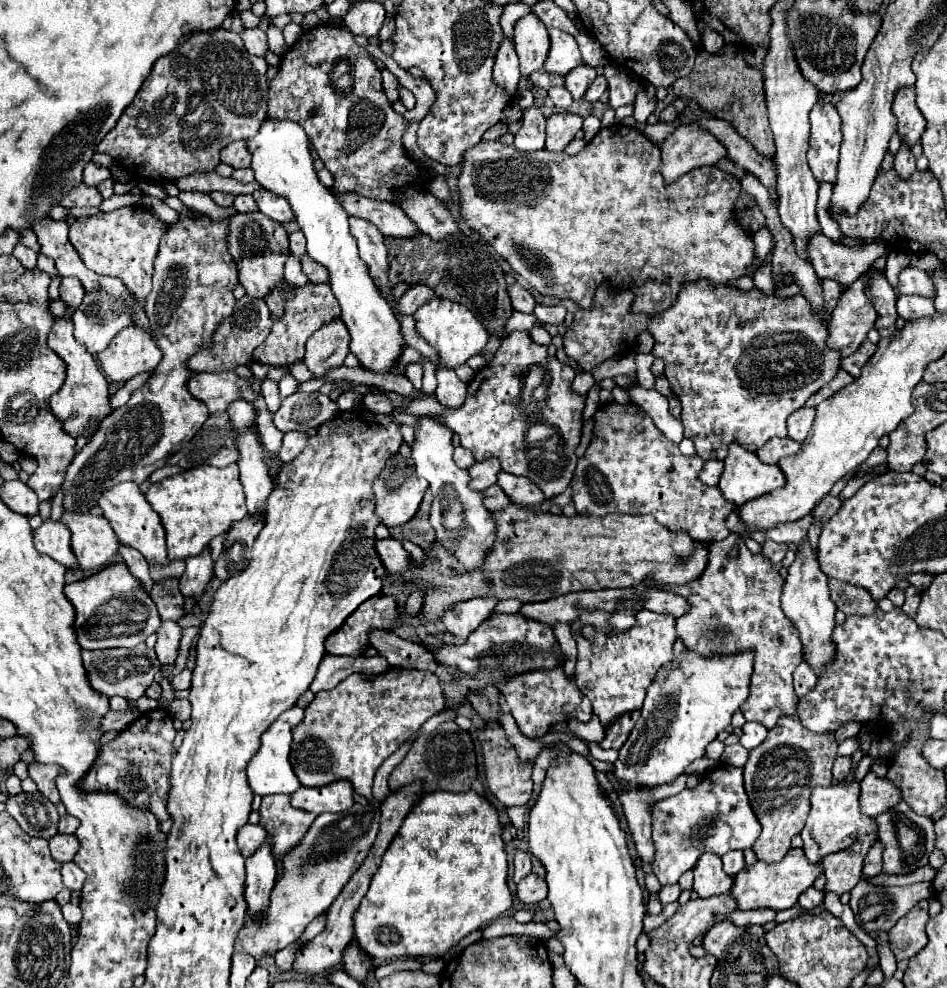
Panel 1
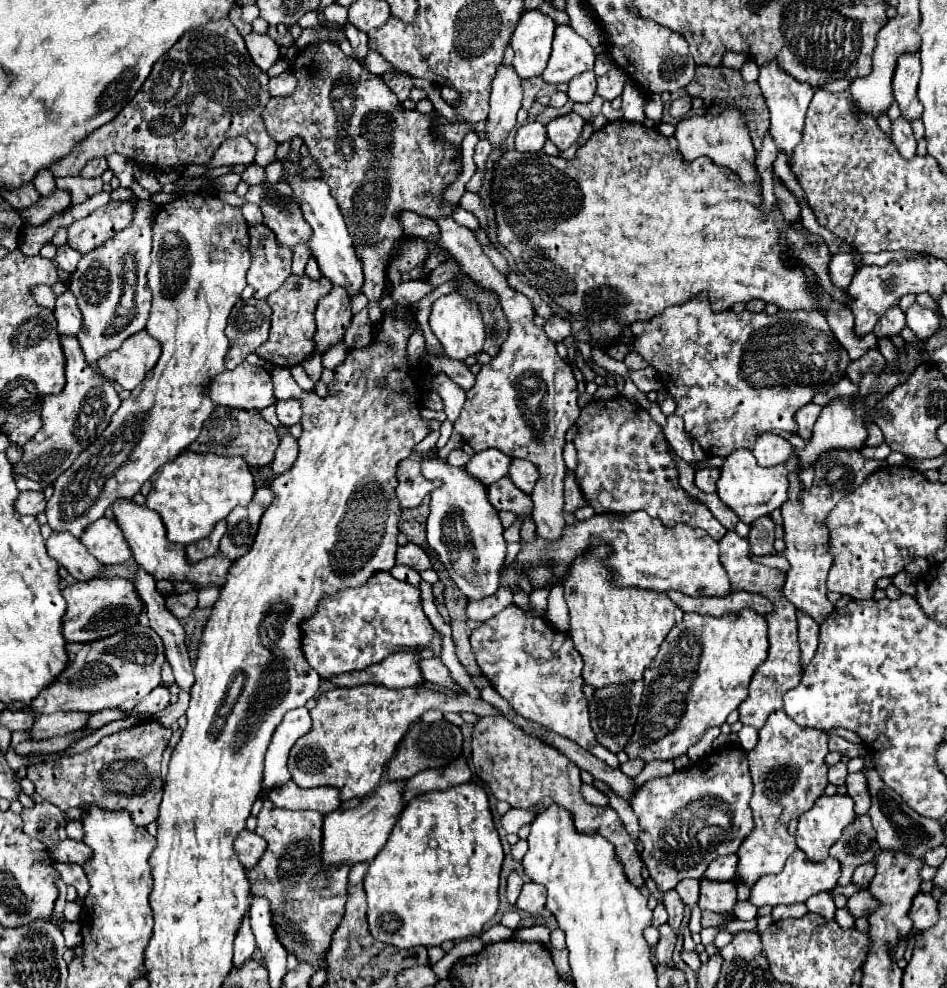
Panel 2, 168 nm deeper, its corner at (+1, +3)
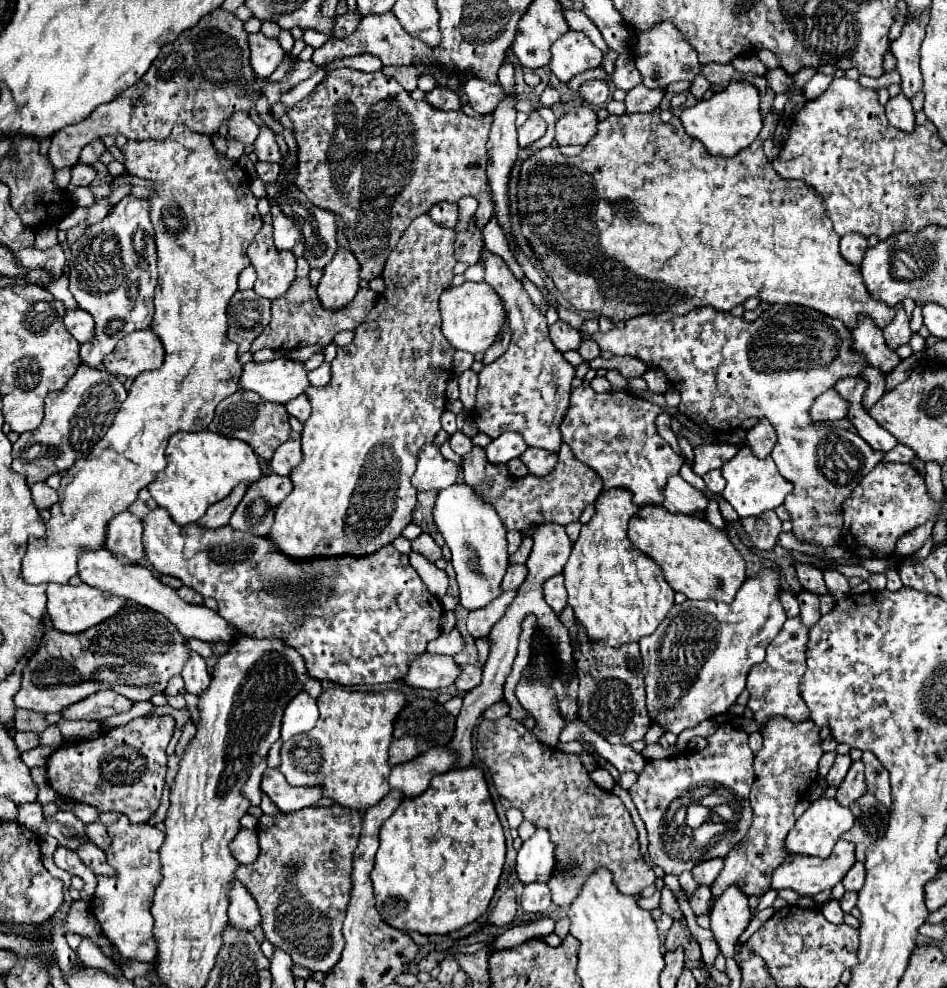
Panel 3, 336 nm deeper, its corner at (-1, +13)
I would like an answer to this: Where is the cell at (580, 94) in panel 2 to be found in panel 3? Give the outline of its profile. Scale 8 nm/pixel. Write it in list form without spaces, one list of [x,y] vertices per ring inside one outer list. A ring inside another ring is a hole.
[[[591,79],[591,81],[585,81],[581,87],[579,87],[579,95],[591,103],[591,105],[603,105],[609,97],[609,87],[605,81],[599,81],[599,79]]]

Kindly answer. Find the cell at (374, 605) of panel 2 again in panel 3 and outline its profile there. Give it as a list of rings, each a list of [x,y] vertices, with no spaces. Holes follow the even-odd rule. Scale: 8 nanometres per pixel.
[[[161,507],[151,509],[143,519],[145,557],[161,575],[171,575],[193,587],[203,597],[213,597],[219,603],[217,613],[233,627],[255,637],[279,637],[295,647],[307,663],[311,677],[341,685],[357,683],[389,683],[407,673],[407,661],[425,651],[425,645],[437,639],[439,617],[443,607],[433,597],[417,571],[409,565],[409,557],[401,555],[393,545],[365,557],[339,559],[309,559],[289,561],[269,549],[267,537],[235,531],[229,525],[221,529],[201,529],[195,523],[179,527]],[[195,539],[197,551],[187,553],[187,543]]]

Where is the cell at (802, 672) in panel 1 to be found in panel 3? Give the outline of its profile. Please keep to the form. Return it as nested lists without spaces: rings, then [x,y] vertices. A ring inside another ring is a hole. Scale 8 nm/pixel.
[[[801,591],[797,595],[797,601],[799,601],[799,607],[801,607],[801,623],[811,629],[815,627],[815,623],[819,621],[821,613],[819,613],[819,601],[817,601],[817,595],[813,593],[807,593],[807,591]]]

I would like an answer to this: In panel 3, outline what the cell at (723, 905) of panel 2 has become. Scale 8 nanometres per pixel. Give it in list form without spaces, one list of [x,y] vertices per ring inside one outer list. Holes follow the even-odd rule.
[[[727,887],[727,891],[715,899],[715,905],[709,913],[711,931],[725,957],[733,955],[733,947],[739,935],[747,929],[751,921],[749,911],[751,909],[747,905],[747,895],[743,895],[737,887]]]

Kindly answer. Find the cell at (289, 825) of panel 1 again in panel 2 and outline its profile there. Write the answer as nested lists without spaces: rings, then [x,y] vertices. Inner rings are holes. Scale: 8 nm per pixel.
[[[267,797],[263,799],[263,809],[257,815],[257,829],[255,833],[261,835],[267,841],[267,851],[261,857],[261,861],[247,871],[249,877],[249,885],[251,885],[251,895],[253,897],[265,897],[269,899],[271,905],[271,913],[273,913],[273,927],[277,933],[279,943],[287,949],[287,953],[295,955],[297,961],[305,961],[309,963],[315,971],[325,967],[325,953],[329,951],[331,945],[331,937],[337,931],[341,919],[343,919],[343,907],[347,901],[347,873],[349,873],[349,865],[341,865],[341,867],[333,867],[329,869],[327,875],[327,885],[321,889],[313,889],[311,887],[311,877],[317,873],[317,869],[321,867],[321,831],[323,831],[323,821],[321,821],[321,813],[313,813],[313,811],[285,811],[285,809],[277,809]]]

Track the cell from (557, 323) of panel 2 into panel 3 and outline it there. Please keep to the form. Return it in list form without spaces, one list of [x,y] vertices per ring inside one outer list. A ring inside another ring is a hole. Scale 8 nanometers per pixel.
[[[557,321],[549,327],[551,333],[551,341],[555,343],[555,347],[565,353],[569,349],[577,349],[581,343],[581,333],[577,329],[573,329],[571,325],[567,325],[565,321]]]

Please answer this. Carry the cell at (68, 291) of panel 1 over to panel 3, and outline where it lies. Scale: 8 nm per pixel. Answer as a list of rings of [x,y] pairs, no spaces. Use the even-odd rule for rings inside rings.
[[[67,309],[63,323],[67,327],[67,331],[79,341],[79,343],[87,343],[93,339],[93,319],[87,311],[83,309]]]

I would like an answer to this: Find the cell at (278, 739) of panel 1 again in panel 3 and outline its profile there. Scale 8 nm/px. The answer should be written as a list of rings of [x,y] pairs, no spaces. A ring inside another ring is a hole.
[[[301,691],[285,707],[283,725],[281,725],[281,741],[287,741],[293,735],[313,729],[317,719],[319,719],[319,711],[317,711],[315,699],[311,699],[305,691]]]

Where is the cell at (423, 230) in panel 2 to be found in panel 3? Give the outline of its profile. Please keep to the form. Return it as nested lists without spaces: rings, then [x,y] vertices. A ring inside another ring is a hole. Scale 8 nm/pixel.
[[[435,203],[435,207],[431,207],[427,213],[431,215],[431,219],[435,219],[435,223],[439,223],[443,227],[451,229],[457,223],[457,205]]]

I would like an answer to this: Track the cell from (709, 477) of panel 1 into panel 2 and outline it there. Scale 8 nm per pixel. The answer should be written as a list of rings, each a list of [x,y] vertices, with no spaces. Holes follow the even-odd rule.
[[[703,467],[703,469],[697,469],[695,471],[695,485],[703,491],[703,493],[715,493],[717,483],[719,479],[719,469],[715,467]]]

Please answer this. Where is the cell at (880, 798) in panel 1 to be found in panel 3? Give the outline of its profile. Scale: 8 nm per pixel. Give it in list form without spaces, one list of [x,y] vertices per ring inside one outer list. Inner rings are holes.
[[[855,761],[847,773],[847,777],[843,779],[843,783],[837,789],[837,801],[843,803],[845,807],[849,807],[853,801],[857,801],[863,793],[867,791],[867,783],[865,783],[865,775],[863,775],[863,763]]]

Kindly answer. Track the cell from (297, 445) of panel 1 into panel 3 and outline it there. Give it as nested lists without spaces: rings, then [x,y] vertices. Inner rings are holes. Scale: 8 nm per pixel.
[[[287,439],[275,449],[275,455],[271,459],[271,467],[277,475],[289,475],[295,465],[301,463],[301,443],[297,439]]]

